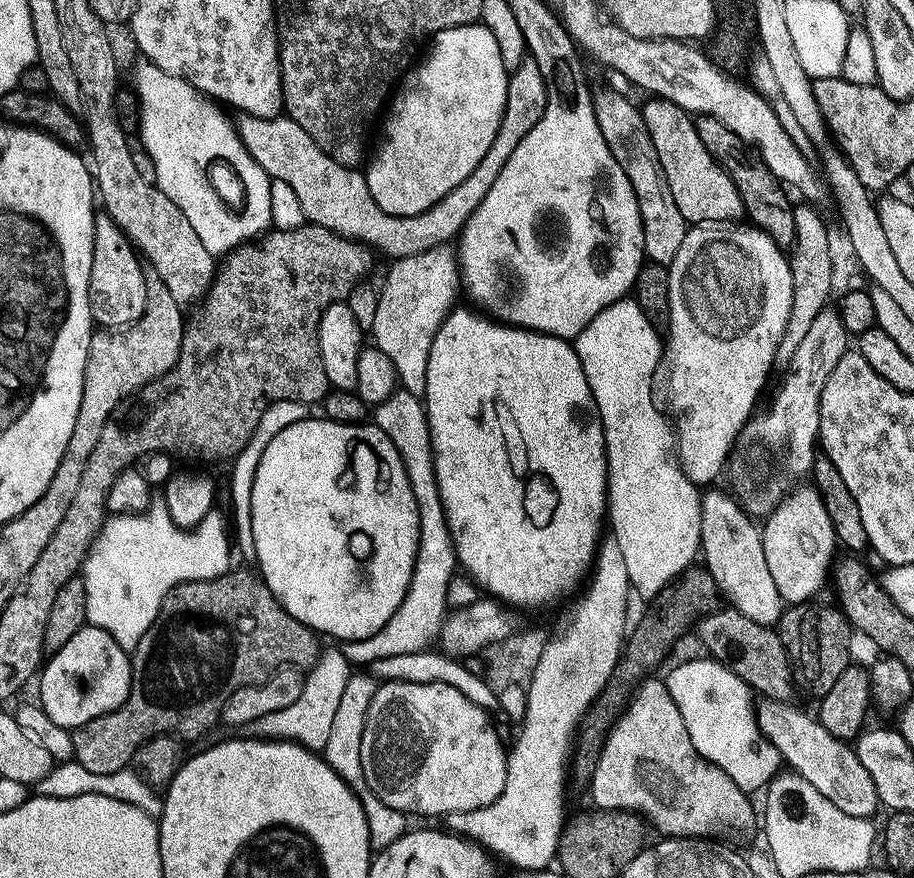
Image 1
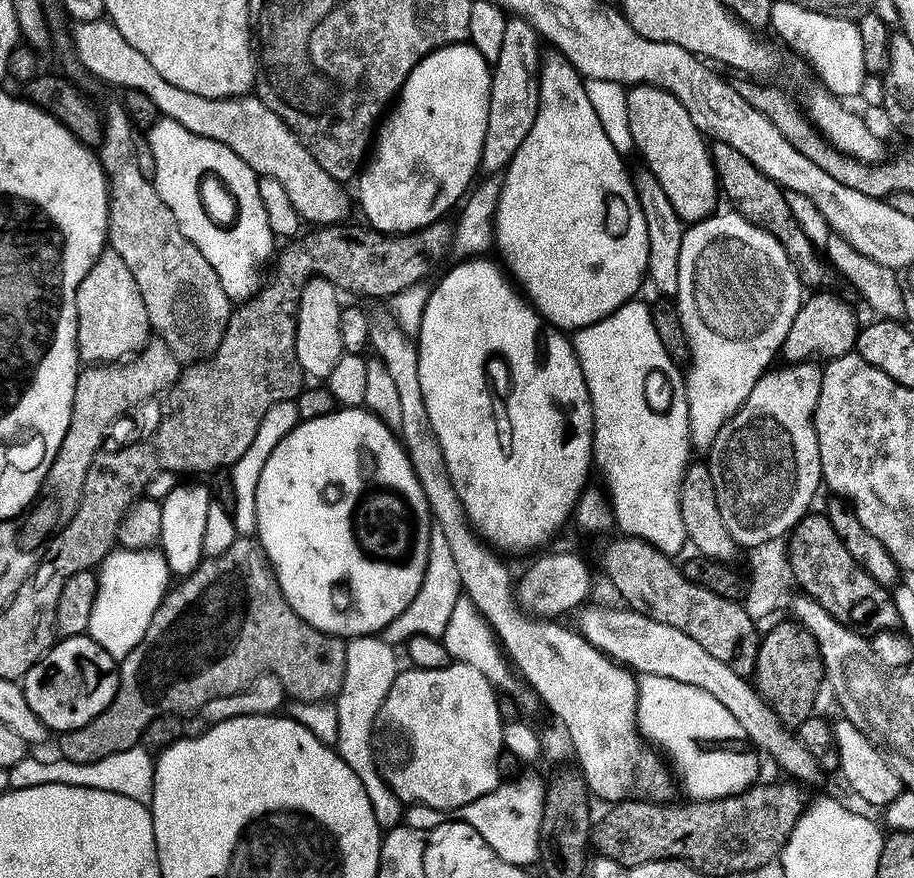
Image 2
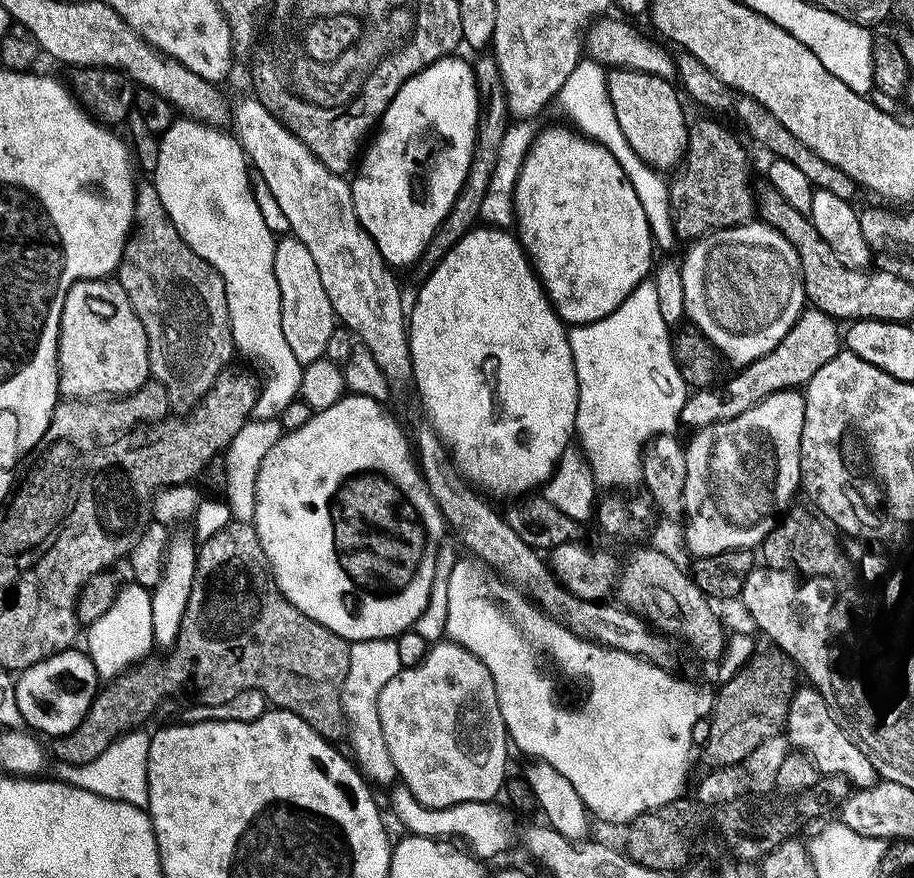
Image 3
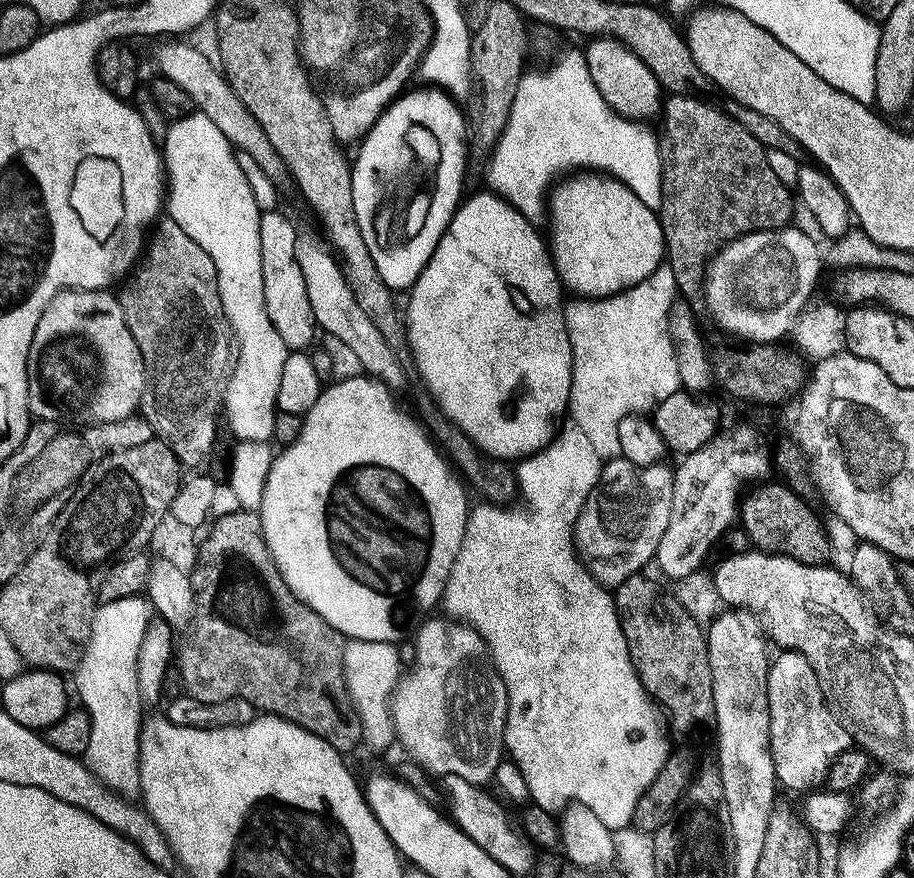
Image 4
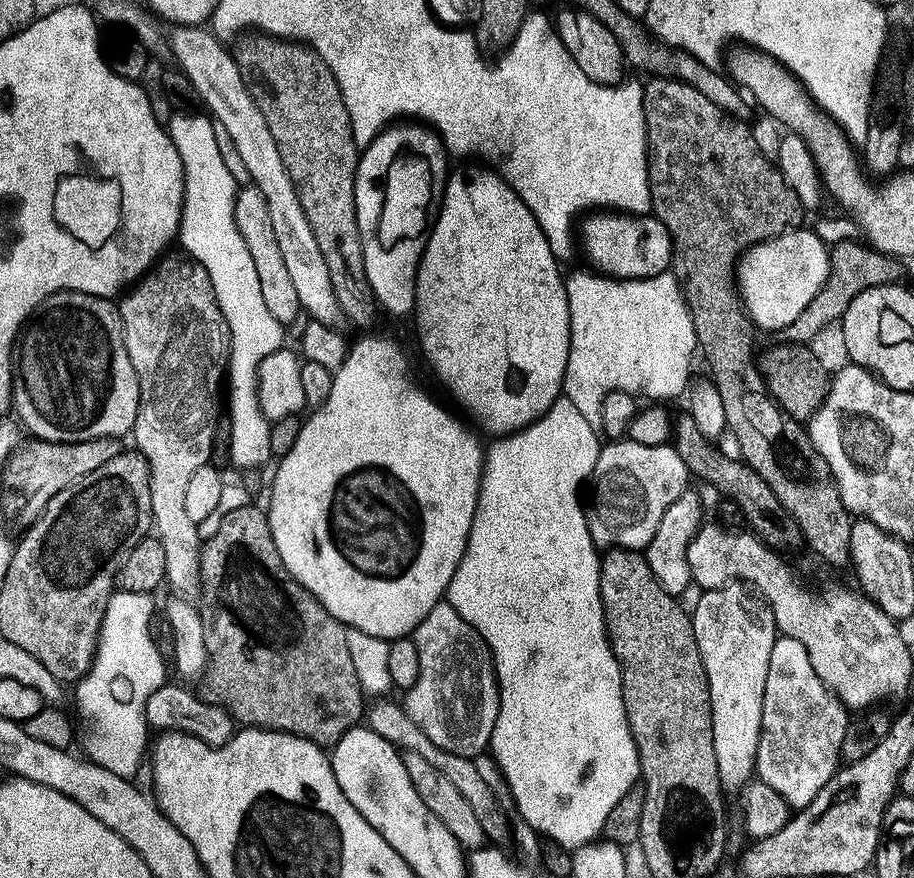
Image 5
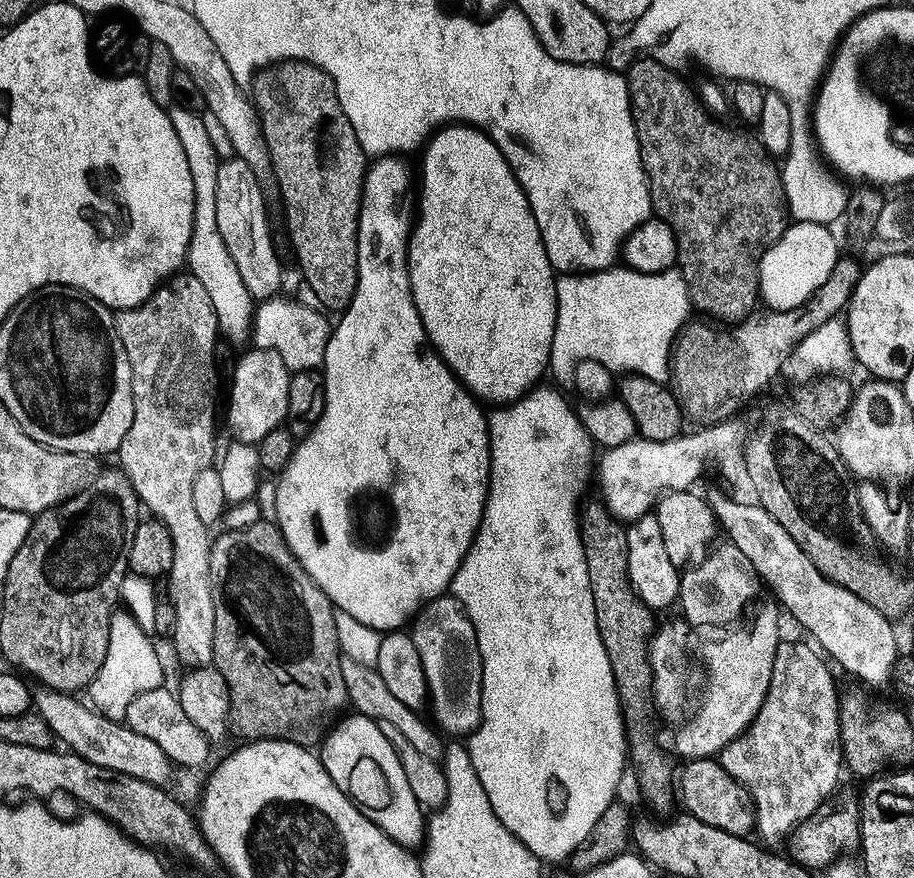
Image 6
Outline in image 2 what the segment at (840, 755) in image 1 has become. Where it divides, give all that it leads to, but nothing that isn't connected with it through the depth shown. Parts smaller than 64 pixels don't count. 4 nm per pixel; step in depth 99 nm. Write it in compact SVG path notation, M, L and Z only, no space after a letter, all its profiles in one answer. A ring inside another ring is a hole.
M583 607L578 620L578 631L599 651L615 662L647 676L670 677L687 685L698 686L714 694L722 706L734 715L742 730L746 731L749 743L777 763L779 769L791 779L808 784L820 776L814 755L801 743L791 729L781 723L777 712L766 704L760 693L743 676L732 670L705 651L693 638L678 628L656 622L634 610L619 608Z

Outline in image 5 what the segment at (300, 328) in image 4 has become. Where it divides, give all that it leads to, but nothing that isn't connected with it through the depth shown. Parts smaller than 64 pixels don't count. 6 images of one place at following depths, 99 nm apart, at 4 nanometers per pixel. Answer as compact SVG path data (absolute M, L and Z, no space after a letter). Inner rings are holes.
M255 186L241 187L234 201L234 218L238 230L242 234L242 242L246 242L246 250L250 250L250 259L254 262L258 273L259 289L262 290L263 301L274 318L284 326L290 326L300 316L302 309L298 300L297 289L286 270L286 262L282 262L282 250L274 239L274 230L270 227L270 210L266 210L266 198Z

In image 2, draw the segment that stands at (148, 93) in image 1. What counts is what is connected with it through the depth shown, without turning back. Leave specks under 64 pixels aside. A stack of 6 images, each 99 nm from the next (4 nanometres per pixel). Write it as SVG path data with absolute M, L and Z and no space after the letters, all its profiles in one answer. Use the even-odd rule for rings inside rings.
M157 119L155 126L147 129L146 143L152 147L156 163L154 183L166 206L170 206L182 234L186 234L186 238L202 250L202 256L210 266L214 266L230 300L243 302L255 295L262 284L260 267L274 256L274 237L268 225L266 206L262 204L262 194L258 194L260 181L255 170L246 166L246 162L229 148L186 130L186 126L176 120ZM204 167L212 172L220 172L223 168L228 171L224 180L228 192L220 188L212 192L213 202L220 204L220 220L208 213L208 200L200 193L200 176L192 172L192 168Z

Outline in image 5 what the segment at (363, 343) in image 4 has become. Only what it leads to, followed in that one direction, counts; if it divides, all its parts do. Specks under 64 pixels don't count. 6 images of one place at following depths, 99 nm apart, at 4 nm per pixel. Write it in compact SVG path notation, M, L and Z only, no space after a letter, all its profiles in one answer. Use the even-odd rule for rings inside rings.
M182 24L171 31L170 52L172 48L173 58L180 63L177 64L179 71L184 72L190 82L194 82L201 105L212 111L211 119L222 122L234 147L238 149L239 167L248 171L252 179L249 181L262 194L262 198L266 198L270 227L282 250L282 262L286 262L286 270L297 289L303 313L308 313L308 318L317 324L337 327L342 320L342 310L331 284L330 270L326 270L326 260L318 250L314 230L310 230L310 222L306 222L306 214L302 214L302 204L298 202L294 182L290 182L290 174L286 174L286 166L282 166L282 154L278 154L270 126L266 126L262 110L258 110L254 98L250 98L250 90L246 90L246 82L242 82L235 55L229 49L227 52L224 49L227 48L225 41L219 40L207 27Z

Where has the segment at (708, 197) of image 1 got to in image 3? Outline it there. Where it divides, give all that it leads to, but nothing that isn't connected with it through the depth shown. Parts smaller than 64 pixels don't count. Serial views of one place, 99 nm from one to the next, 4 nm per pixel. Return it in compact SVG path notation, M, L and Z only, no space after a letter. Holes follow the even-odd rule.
M613 67L607 77L614 118L618 118L618 126L622 126L626 142L630 142L630 150L634 150L634 154L638 154L638 158L642 158L651 168L675 169L683 161L684 152L688 149L690 123L689 117L684 117L677 85L666 77L656 77L636 69Z

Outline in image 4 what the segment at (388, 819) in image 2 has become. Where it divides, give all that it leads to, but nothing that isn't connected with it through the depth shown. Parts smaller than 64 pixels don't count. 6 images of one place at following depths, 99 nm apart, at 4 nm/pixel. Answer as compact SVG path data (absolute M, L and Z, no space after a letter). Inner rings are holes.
M348 640L344 645L344 680L348 696L362 722L363 743L380 752L395 741L392 724L391 695L402 675L398 649L393 644Z

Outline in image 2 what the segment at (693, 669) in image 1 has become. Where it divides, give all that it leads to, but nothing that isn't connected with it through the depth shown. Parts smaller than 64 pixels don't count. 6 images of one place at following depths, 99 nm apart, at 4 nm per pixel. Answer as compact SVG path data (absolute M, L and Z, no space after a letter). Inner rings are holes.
M641 675L638 681L636 727L639 735L668 751L680 771L689 801L738 795L757 783L761 761L756 760L757 753L750 747L746 731L714 694L670 677Z

